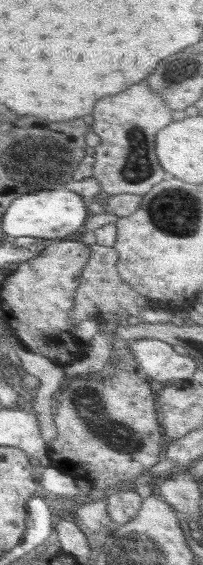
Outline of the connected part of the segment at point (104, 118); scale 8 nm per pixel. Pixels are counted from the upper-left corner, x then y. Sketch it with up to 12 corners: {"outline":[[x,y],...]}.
{"outline":[[147,80],[91,113],[92,176],[109,196],[169,177],[156,133],[172,109]]}

